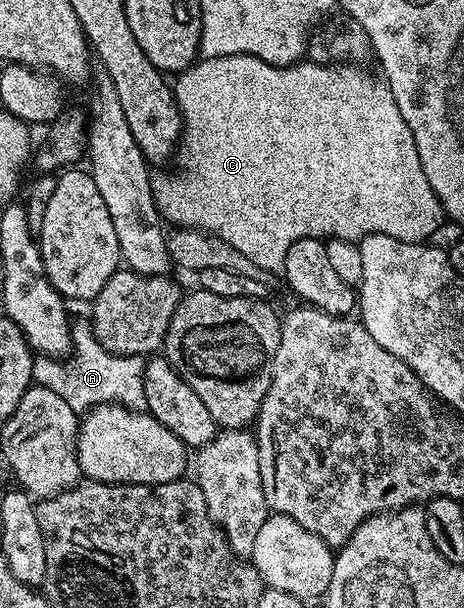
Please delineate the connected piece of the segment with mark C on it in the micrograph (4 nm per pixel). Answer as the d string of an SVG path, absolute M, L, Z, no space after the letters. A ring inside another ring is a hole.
M241 53L225 57L206 57L189 65L174 81L176 105L180 108L182 122L182 140L178 146L180 169L173 173L156 173L151 178L153 198L161 218L172 227L205 229L207 233L226 239L226 243L230 243L230 247L238 247L238 251L242 251L242 255L246 255L250 263L258 263L258 267L273 275L283 270L286 251L290 251L290 247L298 243L298 239L307 237L336 238L359 243L372 233L381 233L415 245L430 242L434 231L446 220L445 211L426 179L426 171L422 171L422 159L418 159L414 135L406 119L402 119L402 111L398 111L398 103L394 103L394 95L387 80L373 73L367 73L364 67L356 63L319 65L311 59L301 59L294 65L271 65L262 59Z

